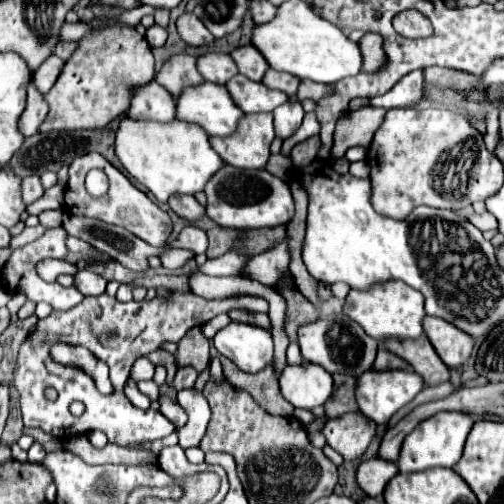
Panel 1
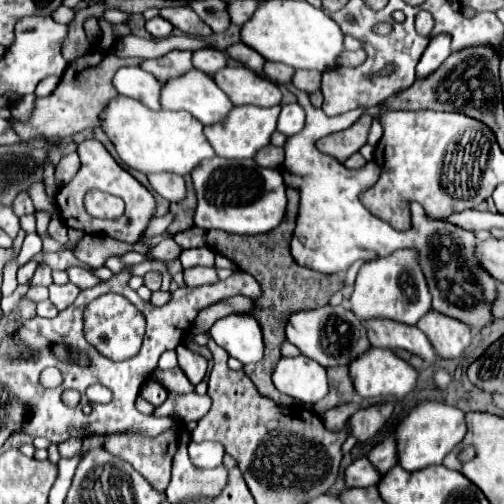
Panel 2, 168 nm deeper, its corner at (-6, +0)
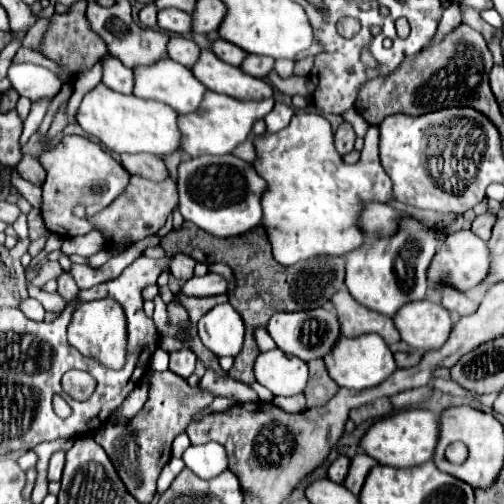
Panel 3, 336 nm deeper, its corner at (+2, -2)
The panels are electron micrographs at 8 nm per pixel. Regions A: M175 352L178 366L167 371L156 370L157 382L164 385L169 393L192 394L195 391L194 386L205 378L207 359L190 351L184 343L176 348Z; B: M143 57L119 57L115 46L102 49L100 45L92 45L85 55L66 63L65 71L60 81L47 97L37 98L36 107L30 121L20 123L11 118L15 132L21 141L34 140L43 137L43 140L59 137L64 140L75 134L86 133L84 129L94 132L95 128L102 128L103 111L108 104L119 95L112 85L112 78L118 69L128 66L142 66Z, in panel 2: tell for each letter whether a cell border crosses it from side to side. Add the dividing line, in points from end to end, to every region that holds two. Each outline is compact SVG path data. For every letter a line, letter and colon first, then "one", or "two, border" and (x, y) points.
A: two, border (178, 366), (185, 375), (194, 385)
B: one

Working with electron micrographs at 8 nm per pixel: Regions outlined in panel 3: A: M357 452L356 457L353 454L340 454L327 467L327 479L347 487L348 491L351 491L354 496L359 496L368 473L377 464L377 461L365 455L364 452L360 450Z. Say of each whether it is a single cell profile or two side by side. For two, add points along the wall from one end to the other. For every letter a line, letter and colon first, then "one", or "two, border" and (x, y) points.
A: two, border (350, 455), (347, 473), (342, 483)

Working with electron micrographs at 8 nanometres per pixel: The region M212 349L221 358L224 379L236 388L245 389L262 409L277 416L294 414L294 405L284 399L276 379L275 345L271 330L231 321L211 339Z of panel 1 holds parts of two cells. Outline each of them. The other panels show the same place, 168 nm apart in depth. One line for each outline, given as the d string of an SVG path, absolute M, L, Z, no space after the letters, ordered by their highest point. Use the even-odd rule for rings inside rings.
M231 321L211 339L216 355L227 357L244 373L259 373L275 358L271 330Z
M221 356L224 379L236 388L245 389L262 409L277 416L294 414L294 405L284 399L276 379L275 360L259 373L244 373L230 359Z

